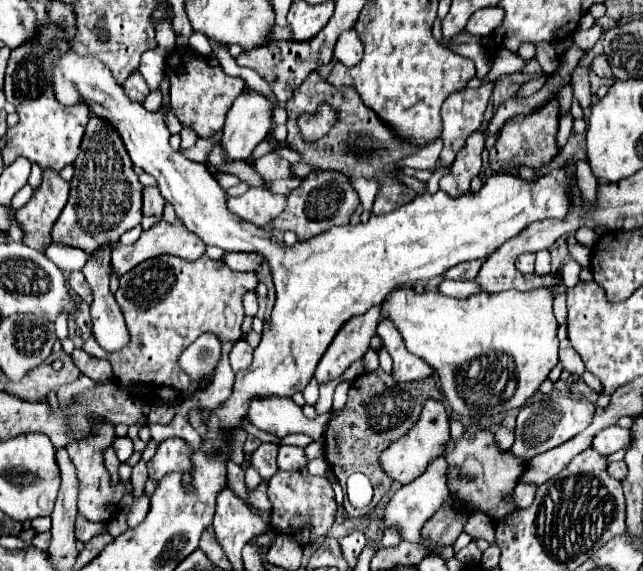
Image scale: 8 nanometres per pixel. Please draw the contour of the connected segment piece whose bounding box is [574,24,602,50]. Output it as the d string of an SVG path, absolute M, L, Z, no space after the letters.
M594 24L592 28L576 34L576 36L574 36L574 42L576 42L582 50L590 50L590 48L596 44L596 40L600 38L600 34L602 34L602 28L600 28L598 24Z

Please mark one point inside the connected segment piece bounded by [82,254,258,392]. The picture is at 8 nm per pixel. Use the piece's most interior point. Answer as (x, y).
(167, 302)

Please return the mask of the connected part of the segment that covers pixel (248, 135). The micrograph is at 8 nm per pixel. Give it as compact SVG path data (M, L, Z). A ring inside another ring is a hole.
M246 88L232 104L224 124L222 146L232 160L246 160L272 126L274 102L260 92Z

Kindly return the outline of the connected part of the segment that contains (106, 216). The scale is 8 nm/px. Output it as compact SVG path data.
M90 114L80 154L74 160L74 176L70 180L70 198L52 228L52 240L82 248L92 254L104 244L118 244L118 238L142 222L142 190L144 186L134 172L134 164L120 140L120 134L100 116Z

